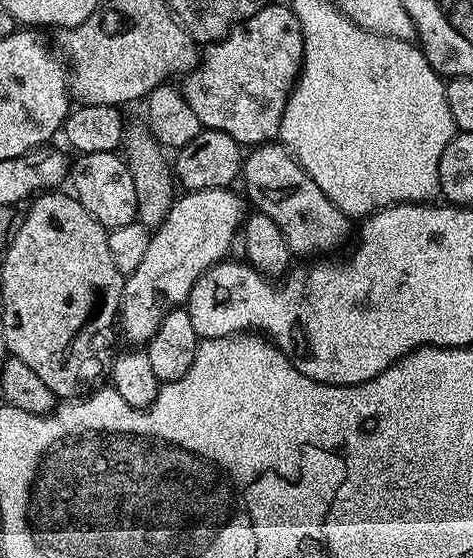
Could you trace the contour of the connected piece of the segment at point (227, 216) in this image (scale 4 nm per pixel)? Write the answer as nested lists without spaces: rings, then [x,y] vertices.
[[[232,187],[186,191],[181,194],[185,196],[178,195],[174,199],[171,210],[167,210],[167,218],[163,218],[161,225],[152,229],[147,250],[143,253],[143,262],[139,262],[139,267],[125,277],[125,285],[121,291],[119,328],[120,331],[121,328],[125,331],[126,338],[133,343],[130,345],[148,345],[155,330],[159,330],[159,322],[163,322],[169,311],[188,305],[191,290],[203,273],[230,255],[229,247],[232,246],[233,239],[238,239],[239,229],[247,215],[246,201],[240,195],[237,197],[233,191]]]

